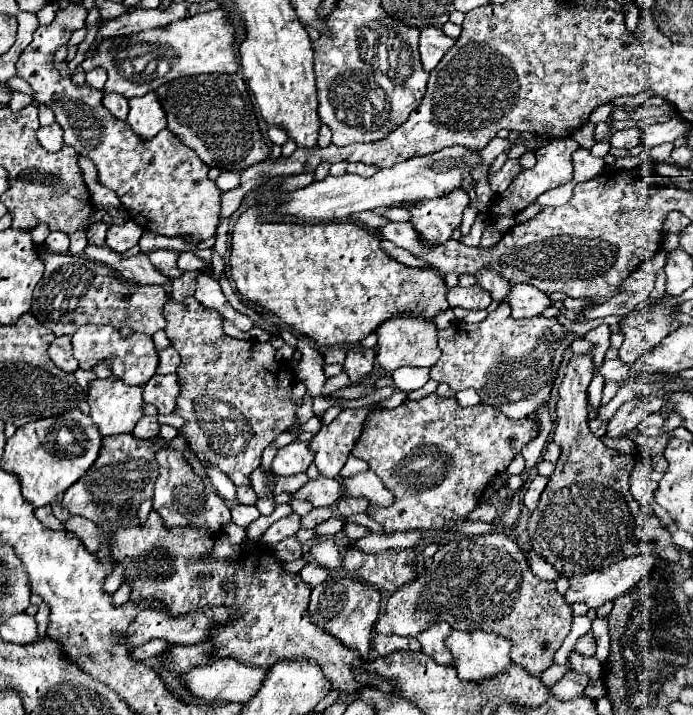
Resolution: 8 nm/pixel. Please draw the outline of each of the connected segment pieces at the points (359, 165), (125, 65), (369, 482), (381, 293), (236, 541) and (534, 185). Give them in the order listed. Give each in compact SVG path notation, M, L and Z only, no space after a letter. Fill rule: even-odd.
M351 162L347 164L347 172L351 174L359 174L359 176L373 176L379 168L371 166L371 164L363 164L363 162Z
M223 10L203 12L171 22L165 28L153 28L119 38L103 38L93 50L93 56L85 58L81 68L85 72L97 66L107 70L107 92L117 92L125 98L143 96L151 90L157 90L161 84L181 76L195 76L205 72L233 74L237 70L233 32L235 28Z
M369 470L369 472L361 472L353 478L347 478L343 482L345 494L353 496L353 498L367 498L369 504L387 508L393 504L393 494L381 484L381 480L377 480L377 476Z
M251 204L235 222L233 232L231 232L231 260L229 260L229 268L231 268L231 278L239 290L239 294L247 300L247 302L259 302L265 310L277 314L285 324L289 324L295 332L303 334L303 336L311 336L317 346L343 346L343 344L357 344L361 342L367 334L375 332L375 328L387 320L387 316L393 316L397 312L415 312L417 316L423 318L433 318L437 312L449 308L447 304L447 286L443 282L441 276L437 276L431 270L421 270L421 268L409 268L405 264L399 264L397 260L393 260L389 254L385 254L381 250L381 238L377 232L371 232L367 228L363 228L361 224L355 222L317 222L317 224L279 224L279 222L265 222L259 218L259 208L261 204Z
M229 524L229 526L225 528L225 534L232 545L240 545L247 535L246 530L243 530L243 528L239 526L235 526L235 524Z
M565 138L565 140L551 140L549 146L545 148L539 148L535 152L537 156L537 164L531 168L531 170L523 170L511 184L509 188L497 196L491 206L489 206L489 212L491 214L505 214L505 216L515 216L517 212L525 210L539 194L555 188L555 186L561 186L561 184L567 184L569 180L573 180L573 160L571 160L571 154L579 148L579 144L573 140L573 138Z

